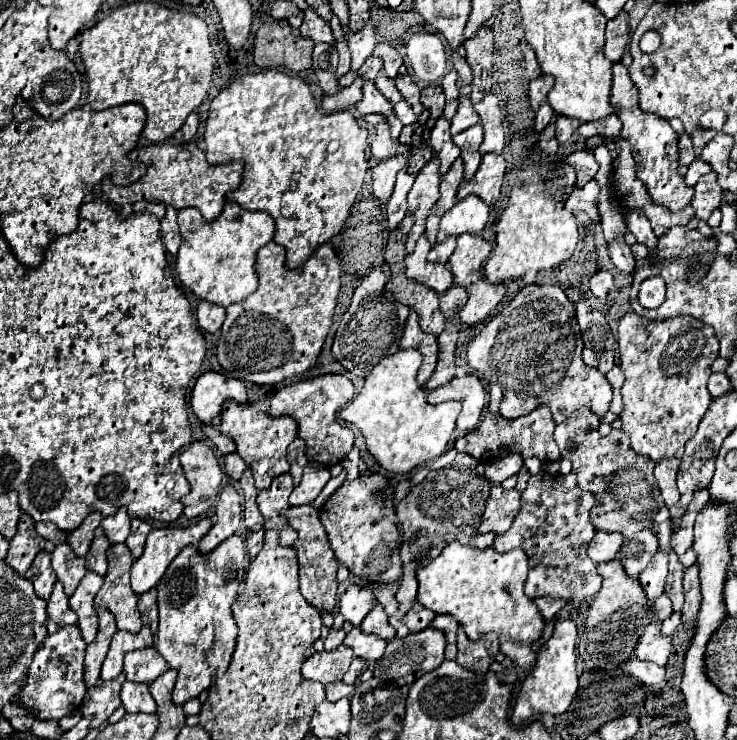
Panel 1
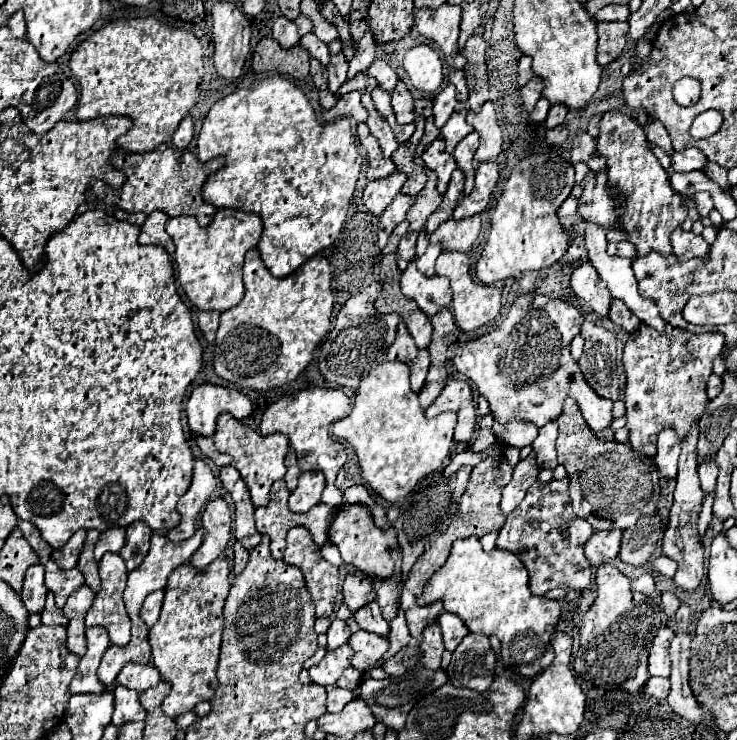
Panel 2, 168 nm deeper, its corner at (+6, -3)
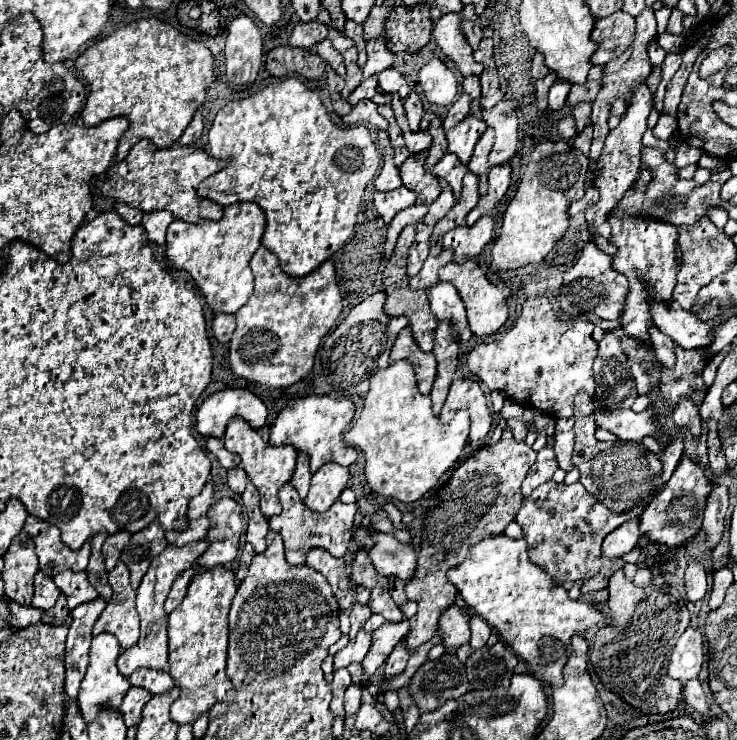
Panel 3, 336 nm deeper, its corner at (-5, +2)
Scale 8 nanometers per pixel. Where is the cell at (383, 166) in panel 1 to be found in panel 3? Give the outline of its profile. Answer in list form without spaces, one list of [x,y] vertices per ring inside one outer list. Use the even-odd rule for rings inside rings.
[[[400,186],[396,190],[388,190],[388,192],[376,192],[374,194],[374,206],[378,208],[380,218],[388,224],[400,210],[404,210],[406,206],[412,206],[416,202],[416,194],[412,190],[408,190],[406,186]]]

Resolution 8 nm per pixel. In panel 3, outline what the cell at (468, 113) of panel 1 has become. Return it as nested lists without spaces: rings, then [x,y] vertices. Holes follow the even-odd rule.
[[[468,114],[464,118],[464,122],[456,124],[454,130],[448,130],[446,136],[448,136],[448,150],[454,152],[460,162],[468,164],[470,156],[472,156],[472,150],[478,142],[478,138],[484,134],[486,130],[486,124],[478,118],[474,118],[474,114]]]

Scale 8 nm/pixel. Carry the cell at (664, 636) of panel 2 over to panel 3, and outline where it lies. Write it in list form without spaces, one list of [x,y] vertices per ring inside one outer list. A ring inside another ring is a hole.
[[[686,628],[682,636],[678,638],[670,662],[668,662],[668,676],[676,680],[690,680],[696,678],[700,672],[704,660],[704,650],[702,650],[702,634],[696,628]]]

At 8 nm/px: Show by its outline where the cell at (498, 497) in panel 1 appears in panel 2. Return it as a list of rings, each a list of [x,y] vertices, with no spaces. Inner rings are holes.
[[[503,455],[499,457],[487,457],[485,461],[481,461],[477,467],[473,467],[471,471],[471,479],[469,479],[469,485],[465,489],[465,493],[461,495],[459,499],[459,511],[455,517],[447,517],[443,519],[443,523],[433,531],[433,533],[425,533],[425,551],[423,555],[417,559],[417,563],[411,567],[409,571],[409,577],[403,585],[403,591],[401,591],[401,609],[405,611],[405,617],[407,617],[407,625],[409,625],[409,631],[415,639],[419,639],[423,635],[423,629],[435,621],[441,613],[441,601],[435,601],[431,605],[419,605],[417,599],[423,595],[423,585],[427,583],[427,579],[445,563],[445,559],[449,557],[449,551],[451,551],[451,545],[457,541],[457,539],[467,539],[471,535],[485,535],[489,531],[497,531],[503,527],[505,523],[505,515],[499,507],[499,501],[501,501],[501,491],[503,487],[511,481],[511,475],[513,475],[513,465],[507,463],[507,459]]]

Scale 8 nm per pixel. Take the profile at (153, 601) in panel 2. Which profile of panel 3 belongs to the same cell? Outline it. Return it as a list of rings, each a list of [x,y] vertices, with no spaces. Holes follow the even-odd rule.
[[[190,568],[190,570],[182,572],[182,574],[180,574],[180,578],[176,578],[176,582],[172,584],[172,590],[170,590],[170,594],[168,594],[166,602],[164,602],[164,610],[166,610],[168,614],[170,614],[170,612],[172,612],[172,610],[182,602],[184,594],[186,594],[186,586],[188,586],[188,582],[190,582],[192,574],[196,574],[196,572]]]

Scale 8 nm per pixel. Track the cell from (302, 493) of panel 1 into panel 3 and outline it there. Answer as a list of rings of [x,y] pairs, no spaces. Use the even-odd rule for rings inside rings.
[[[324,464],[318,472],[312,474],[310,492],[304,504],[314,512],[326,512],[340,496],[348,484],[348,468],[340,464]]]

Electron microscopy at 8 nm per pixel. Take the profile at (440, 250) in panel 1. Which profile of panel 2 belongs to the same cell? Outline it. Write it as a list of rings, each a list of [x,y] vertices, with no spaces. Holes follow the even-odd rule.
[[[429,245],[427,251],[415,259],[415,265],[417,269],[427,275],[427,277],[433,277],[435,275],[435,259],[439,257],[439,253],[443,251],[443,247],[437,247],[437,245]]]

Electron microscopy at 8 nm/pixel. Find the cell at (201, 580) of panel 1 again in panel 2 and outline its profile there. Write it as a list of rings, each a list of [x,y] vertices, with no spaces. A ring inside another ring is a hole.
[[[215,559],[209,567],[197,571],[191,565],[177,567],[165,587],[165,601],[159,621],[149,629],[153,665],[163,681],[171,683],[171,693],[163,699],[163,713],[171,719],[193,711],[201,701],[211,701],[217,683],[217,659],[223,631],[223,603],[231,587],[227,559]]]

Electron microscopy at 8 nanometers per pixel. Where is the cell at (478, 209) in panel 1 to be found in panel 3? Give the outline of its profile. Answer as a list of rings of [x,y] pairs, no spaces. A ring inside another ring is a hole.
[[[482,216],[472,226],[458,226],[444,234],[444,248],[454,250],[454,262],[476,256],[492,240],[492,216]]]

